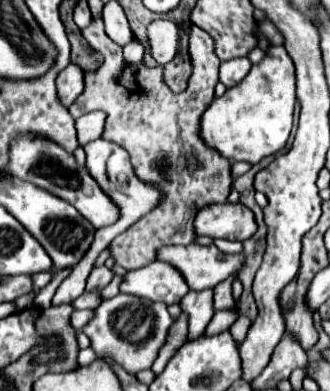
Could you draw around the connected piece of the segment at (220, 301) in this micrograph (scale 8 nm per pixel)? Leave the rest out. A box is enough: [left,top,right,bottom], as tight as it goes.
[214,278,234,310]

